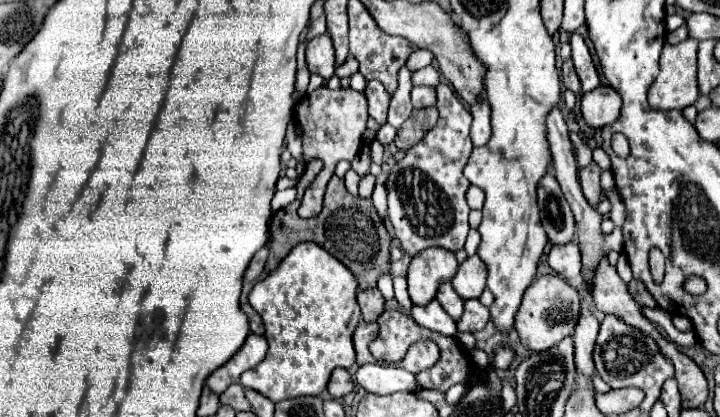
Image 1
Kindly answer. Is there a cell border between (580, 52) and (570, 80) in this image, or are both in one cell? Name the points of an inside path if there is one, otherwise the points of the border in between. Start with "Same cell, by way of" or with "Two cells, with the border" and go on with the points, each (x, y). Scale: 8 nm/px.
Two cells, with the border (571, 58), (573, 62), (573, 67), (575, 68), (576, 74), (578, 75), (578, 78), (581, 82), (582, 93)

